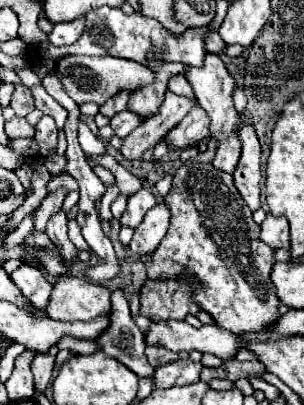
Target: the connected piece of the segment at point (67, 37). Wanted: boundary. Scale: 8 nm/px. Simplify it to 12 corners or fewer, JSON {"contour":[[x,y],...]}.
{"contour":[[86,21],[54,25],[48,41],[56,47],[72,45],[84,33]]}

